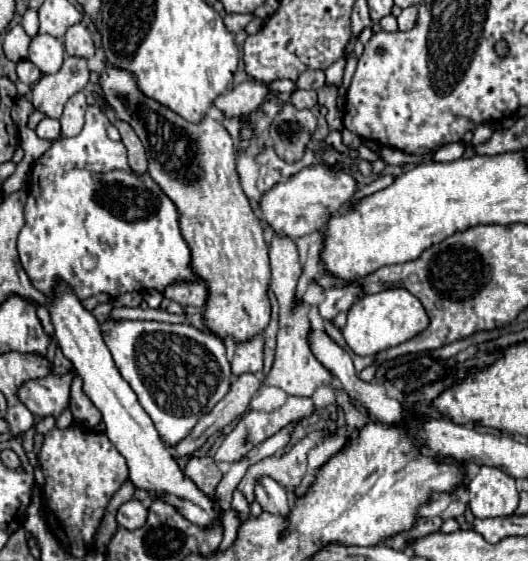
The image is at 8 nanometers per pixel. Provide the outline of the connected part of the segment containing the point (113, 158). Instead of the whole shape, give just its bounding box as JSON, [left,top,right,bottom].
[17,106,197,300]

